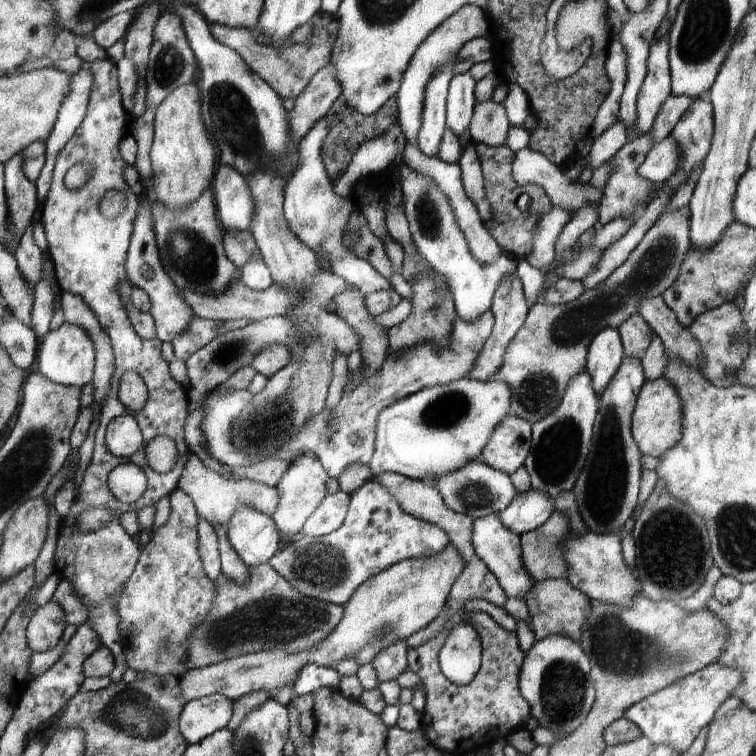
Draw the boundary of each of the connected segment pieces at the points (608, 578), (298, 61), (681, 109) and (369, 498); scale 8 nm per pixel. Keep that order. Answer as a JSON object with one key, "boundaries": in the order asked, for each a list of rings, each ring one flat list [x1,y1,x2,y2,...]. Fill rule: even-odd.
{"boundaries":[[[588,530,582,536,576,536,572,532,571,536,566,538,564,552,566,552,566,564,570,564,567,579,574,588,584,592,590,599,616,604,620,608,630,610,634,596,642,595,641,581,625,562,621,537,613,534,608,536,594,534]],[[320,12,314,15,309,23,312,26,312,32,310,32,310,38,306,42,282,46,281,48,264,46,260,42,256,42,253,31,246,30,246,28,234,28,233,26,213,23,212,33,222,44,234,48,245,59,246,64,262,80,265,80,266,84,269,84,270,88,278,93,279,97,295,99,304,92,304,88,308,86,308,82,319,71,319,68,324,68,330,63,332,48,334,48,334,42,338,38,338,26,340,24,338,24,338,18,335,14]],[[670,94,662,102,662,106,660,106,660,110,658,110,658,114,656,114,653,121,652,136,654,145,660,142,664,136,671,133,692,102,696,102,696,98,688,98,688,96,684,95,674,96,674,94]],[[374,477,366,480,358,490,354,490,349,495,348,515,336,531,326,536,318,536,318,538,299,535,300,540,290,544,288,548,280,549,270,561,277,573,285,577,289,584,305,597,310,596,322,602,344,606,353,598,357,588,372,576,378,575,393,564,401,563,402,560,434,556,442,552,450,542,445,529,407,513,393,494,388,492]]]}

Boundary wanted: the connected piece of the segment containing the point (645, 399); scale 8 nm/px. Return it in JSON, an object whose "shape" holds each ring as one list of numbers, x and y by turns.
{"shape":[[665,377,646,381,633,414,633,436,642,454,662,458,682,438,682,396]]}

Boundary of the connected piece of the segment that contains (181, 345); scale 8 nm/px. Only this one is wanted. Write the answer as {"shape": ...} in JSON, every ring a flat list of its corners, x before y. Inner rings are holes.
{"shape":[[197,315,192,326,188,328,188,332,180,334,174,340,177,358,185,361,190,360,194,354,208,346,215,338,222,336,220,329,223,323,225,322,208,320,208,318]]}

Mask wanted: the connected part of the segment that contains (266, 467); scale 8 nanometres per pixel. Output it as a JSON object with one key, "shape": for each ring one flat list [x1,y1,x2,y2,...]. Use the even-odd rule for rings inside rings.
{"shape":[[296,454,290,460,268,459,246,466,229,466,228,470,234,472,234,480,254,480,254,482,262,482,270,488,276,488,281,482,282,475,286,474,286,470,294,464,294,460,298,460,302,454]]}

